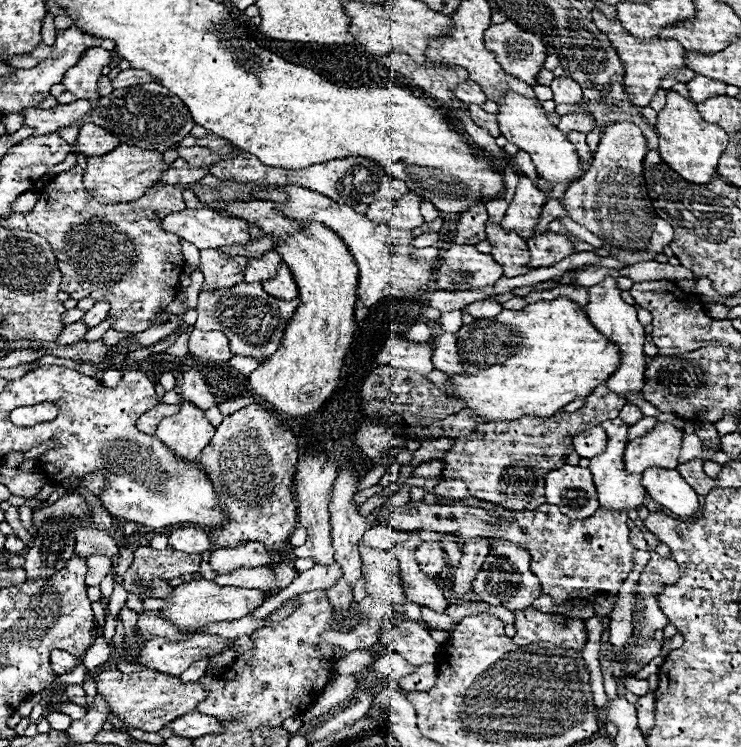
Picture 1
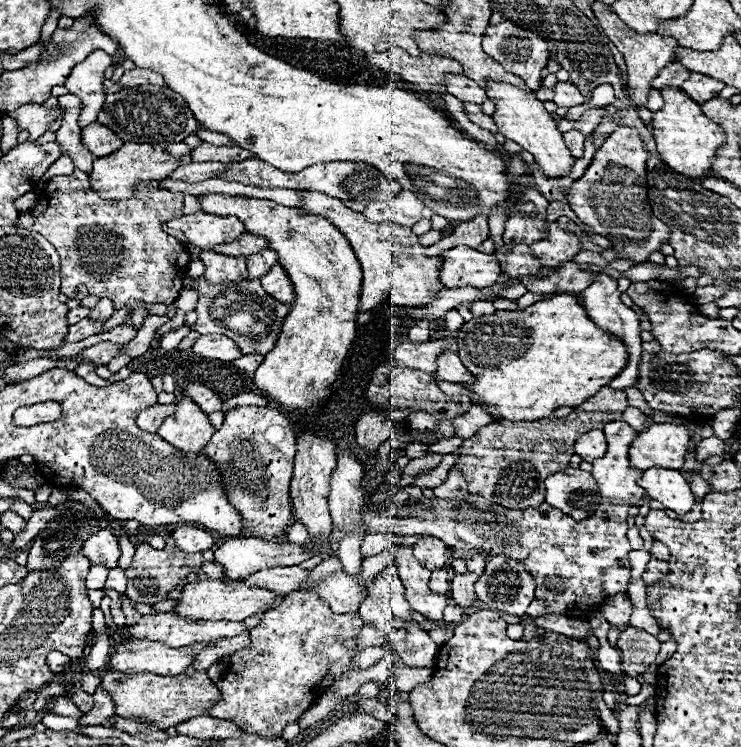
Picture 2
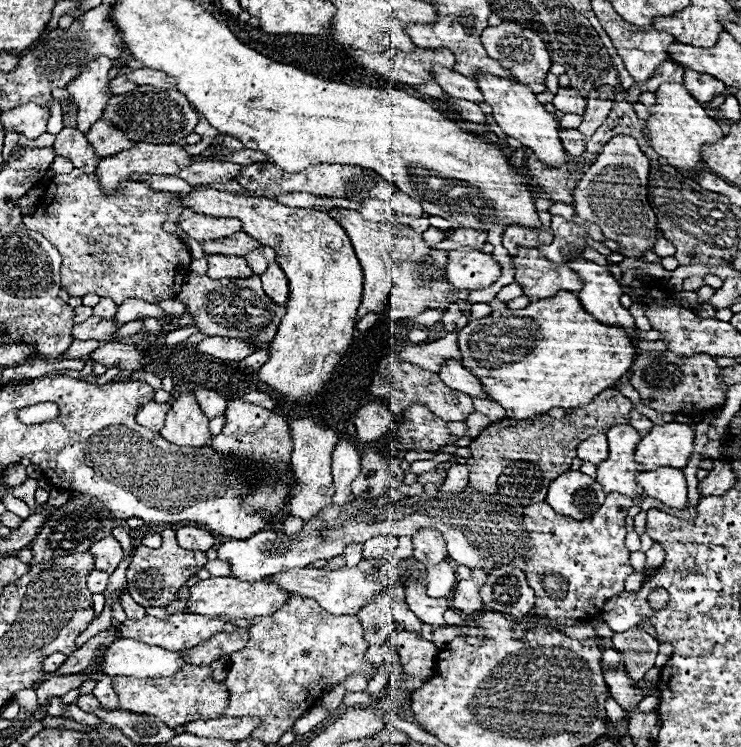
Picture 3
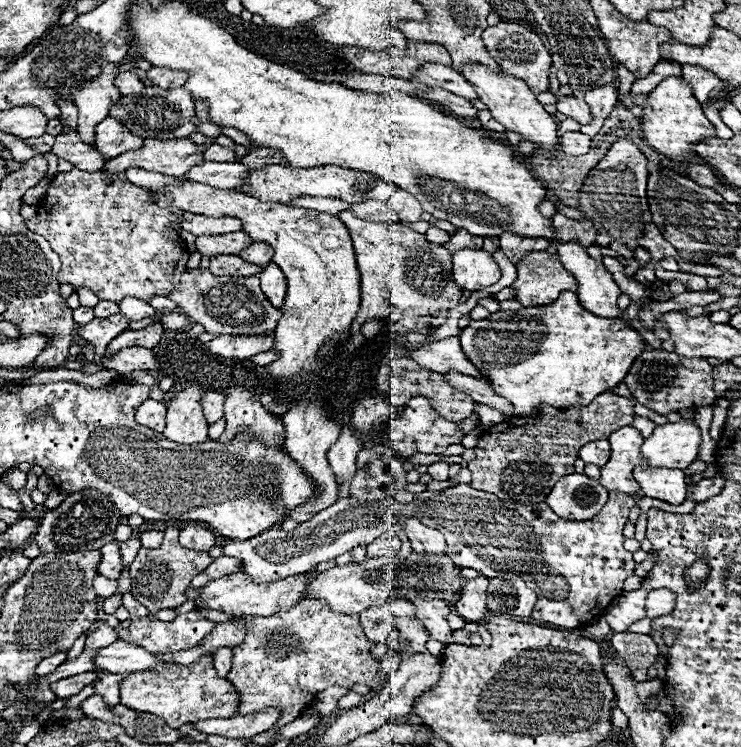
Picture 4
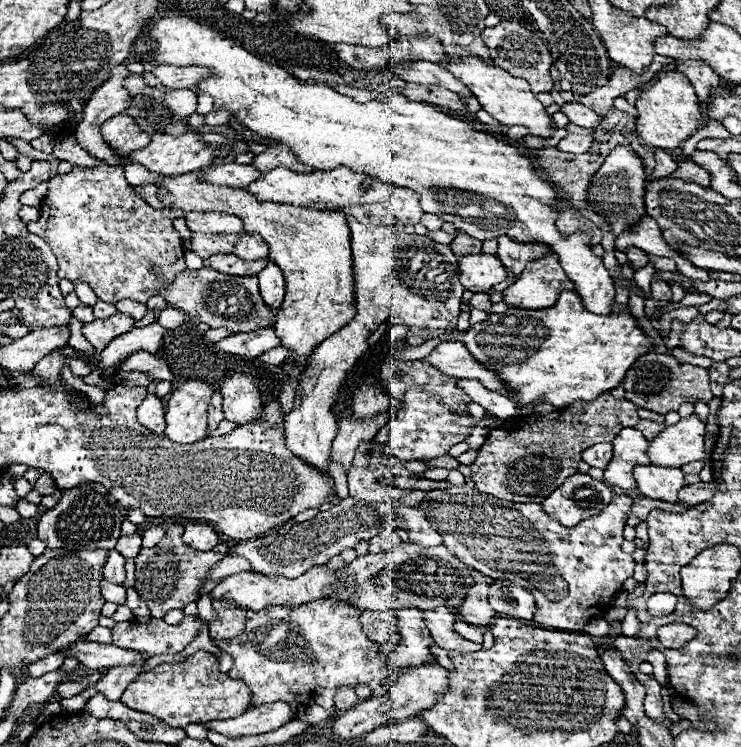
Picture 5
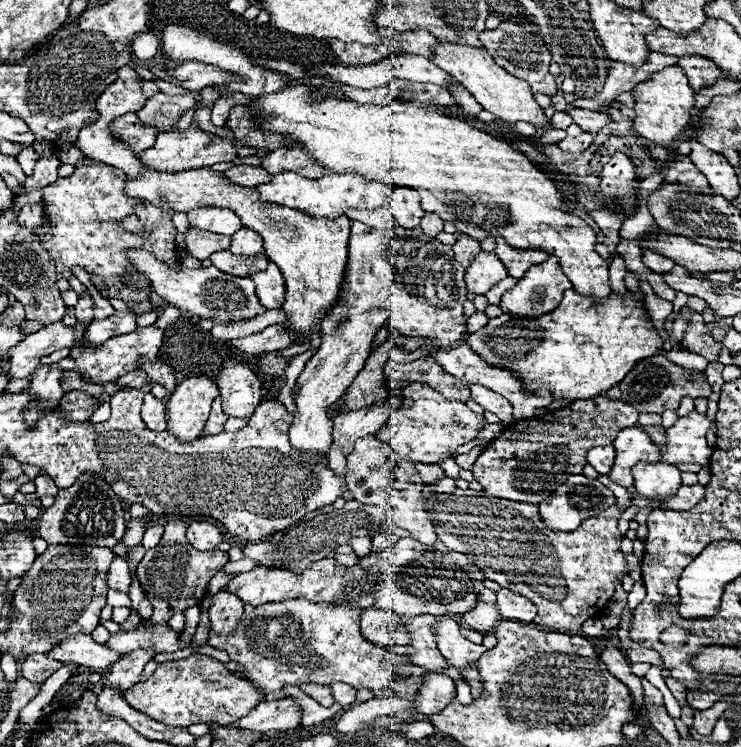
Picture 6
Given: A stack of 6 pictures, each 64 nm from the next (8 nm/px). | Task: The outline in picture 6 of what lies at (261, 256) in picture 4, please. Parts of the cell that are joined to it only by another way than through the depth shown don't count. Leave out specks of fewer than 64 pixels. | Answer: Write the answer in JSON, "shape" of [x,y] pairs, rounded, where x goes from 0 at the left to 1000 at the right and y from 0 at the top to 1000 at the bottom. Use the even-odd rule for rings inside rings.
{"shape":[[[324,305],[316,316],[310,316],[310,337],[332,340],[332,343],[351,340],[351,337],[356,337],[354,319],[337,305]]]}

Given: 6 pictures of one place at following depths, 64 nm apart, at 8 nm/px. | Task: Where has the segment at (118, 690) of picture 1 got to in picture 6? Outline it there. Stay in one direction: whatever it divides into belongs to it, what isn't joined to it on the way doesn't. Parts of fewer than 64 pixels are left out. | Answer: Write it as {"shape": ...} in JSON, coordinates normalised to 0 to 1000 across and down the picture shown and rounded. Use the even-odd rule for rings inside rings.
{"shape":[[[259,876],[248,884],[213,889],[211,900],[189,918],[173,924],[167,934],[178,948],[189,950],[192,956],[200,956],[213,967],[240,972],[294,967],[305,972],[324,964],[340,948],[345,948],[356,937],[356,929],[335,910],[310,902],[297,884],[275,876]]]}

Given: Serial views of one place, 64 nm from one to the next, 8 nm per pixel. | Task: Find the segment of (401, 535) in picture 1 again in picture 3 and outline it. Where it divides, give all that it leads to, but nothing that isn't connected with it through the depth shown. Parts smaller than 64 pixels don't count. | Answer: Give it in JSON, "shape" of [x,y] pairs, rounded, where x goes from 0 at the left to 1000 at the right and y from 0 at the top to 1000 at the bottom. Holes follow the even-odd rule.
{"shape":[[[522,716],[501,720],[490,728],[493,748],[513,747],[533,736],[537,731],[537,719]]]}

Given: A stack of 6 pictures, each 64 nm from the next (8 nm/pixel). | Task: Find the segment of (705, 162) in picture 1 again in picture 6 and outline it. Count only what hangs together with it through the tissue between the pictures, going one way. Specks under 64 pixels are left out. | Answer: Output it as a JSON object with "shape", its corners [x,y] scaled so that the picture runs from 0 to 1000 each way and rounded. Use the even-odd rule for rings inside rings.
{"shape":[[[915,88],[893,91],[872,110],[864,110],[853,118],[856,126],[856,174],[861,182],[880,187],[891,195],[901,195],[904,190],[915,187],[920,177],[931,166],[931,145],[937,142],[937,120],[928,115],[926,99]]]}

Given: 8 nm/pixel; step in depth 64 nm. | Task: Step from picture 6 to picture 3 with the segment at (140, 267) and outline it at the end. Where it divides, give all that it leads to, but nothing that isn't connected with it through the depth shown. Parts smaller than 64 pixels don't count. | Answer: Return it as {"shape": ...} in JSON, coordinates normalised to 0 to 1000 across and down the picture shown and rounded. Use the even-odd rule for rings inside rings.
{"shape":[[[254,367],[238,399],[251,407],[251,415],[262,423],[262,431],[273,447],[345,458],[345,463],[351,463],[354,469],[362,466],[370,455],[378,426],[386,418],[383,410],[370,407],[364,396],[356,394],[351,369],[345,367],[335,375],[286,375],[278,367]]]}

